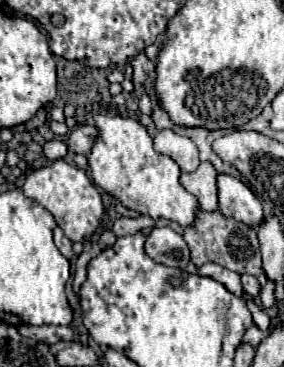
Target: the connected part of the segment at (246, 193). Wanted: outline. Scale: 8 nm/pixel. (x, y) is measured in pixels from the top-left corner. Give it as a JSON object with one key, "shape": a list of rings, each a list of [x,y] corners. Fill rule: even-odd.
{"shape":[[[226,173],[218,175],[216,185],[218,185],[218,203],[224,217],[232,217],[250,227],[262,221],[264,217],[262,203],[256,199],[256,195],[250,191],[248,185]]]}

